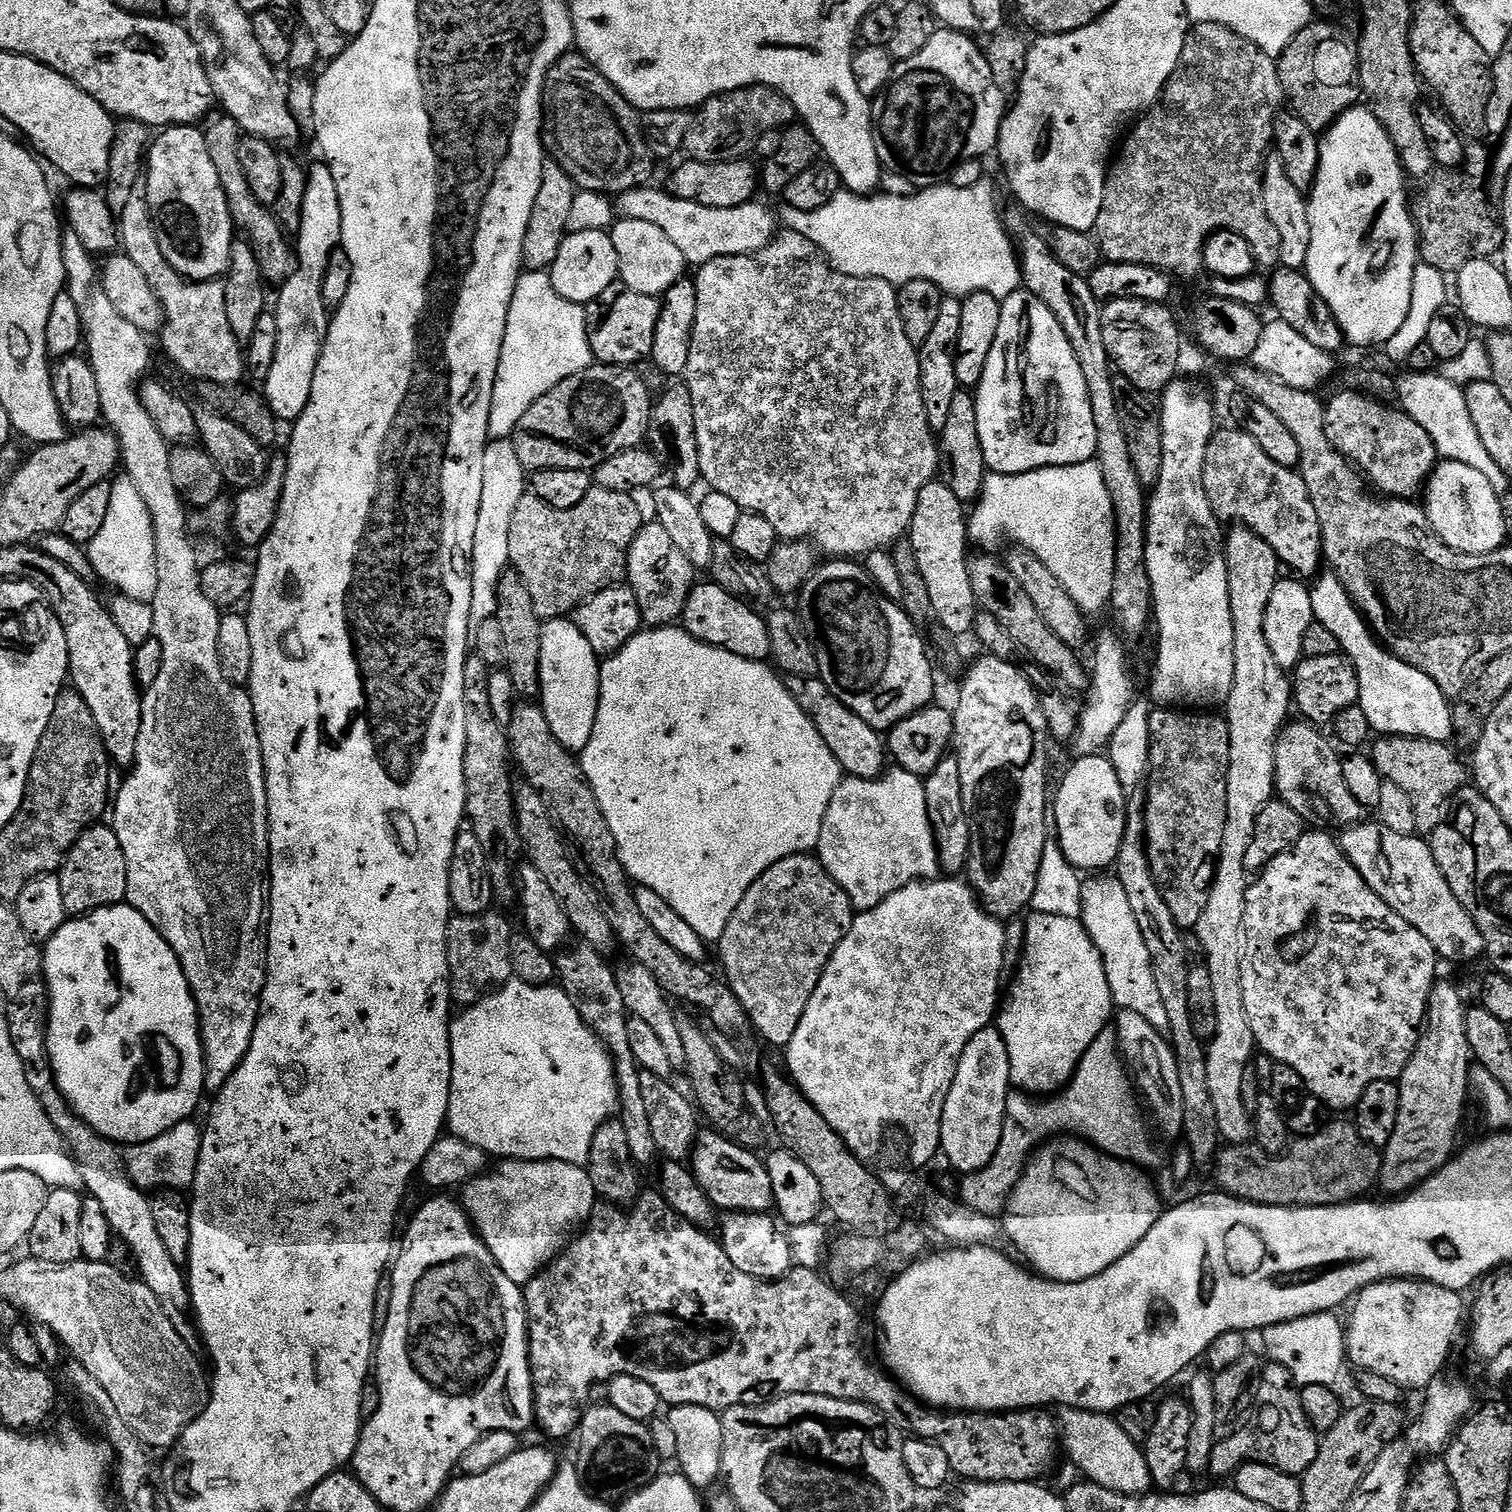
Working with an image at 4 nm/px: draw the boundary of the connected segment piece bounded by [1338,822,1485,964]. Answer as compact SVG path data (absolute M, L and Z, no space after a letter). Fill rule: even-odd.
M1361 822L1343 829L1338 843L1344 857L1358 870L1358 874L1362 874L1370 890L1374 890L1374 894L1378 894L1390 910L1406 918L1406 922L1410 922L1422 938L1429 940L1441 961L1468 964L1479 956L1483 957L1484 939L1470 914L1458 898L1454 898L1450 882L1446 882L1442 870L1434 862L1431 843L1416 834L1407 836L1395 833L1380 822L1368 823Z

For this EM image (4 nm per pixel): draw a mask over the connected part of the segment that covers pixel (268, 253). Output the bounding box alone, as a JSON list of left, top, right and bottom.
[202,110,296,286]

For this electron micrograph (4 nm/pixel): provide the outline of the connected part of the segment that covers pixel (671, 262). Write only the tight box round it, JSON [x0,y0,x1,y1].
[610,219,686,298]

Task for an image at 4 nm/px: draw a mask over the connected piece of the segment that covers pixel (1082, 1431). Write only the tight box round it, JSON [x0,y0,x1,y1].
[1058,1408,1153,1494]

